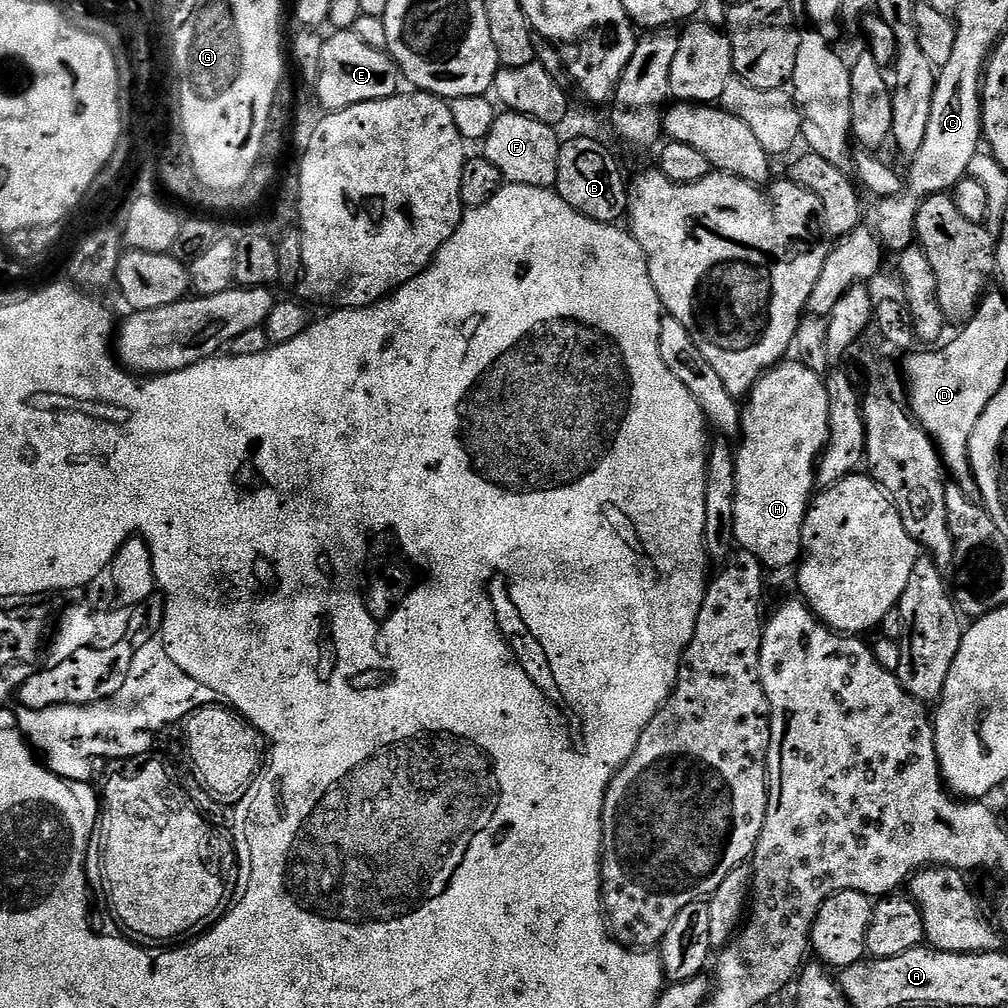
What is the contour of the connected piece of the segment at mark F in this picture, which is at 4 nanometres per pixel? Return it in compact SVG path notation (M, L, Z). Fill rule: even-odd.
M505 111L497 115L494 126L490 126L490 134L482 142L482 154L494 162L494 166L498 166L507 183L555 189L562 143L561 137L556 137L556 132L553 125L543 124L517 112Z

